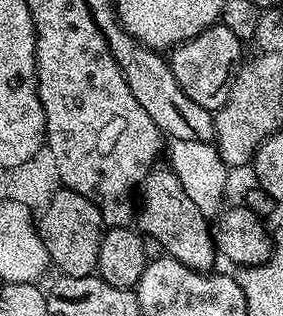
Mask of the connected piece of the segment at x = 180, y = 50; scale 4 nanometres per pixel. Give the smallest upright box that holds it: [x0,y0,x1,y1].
[169,25,244,113]

